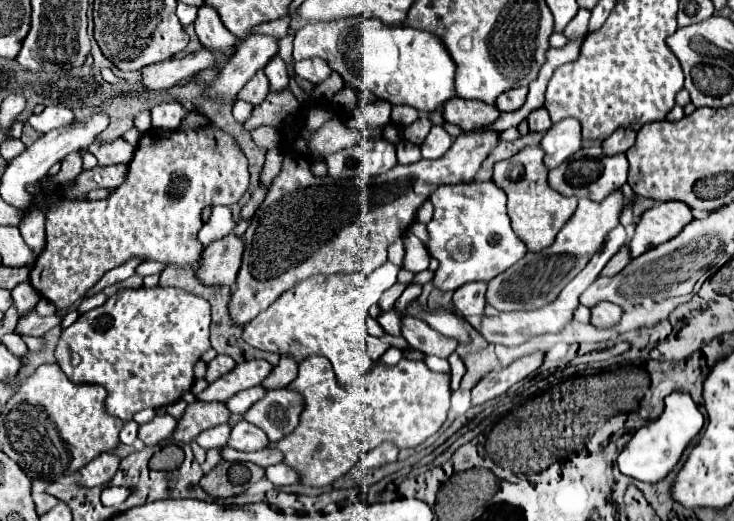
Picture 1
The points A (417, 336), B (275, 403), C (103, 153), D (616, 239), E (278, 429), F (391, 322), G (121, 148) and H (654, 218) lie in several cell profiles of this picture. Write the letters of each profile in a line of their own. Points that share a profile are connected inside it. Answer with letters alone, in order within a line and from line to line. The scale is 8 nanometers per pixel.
A
B E
C G
D
F
H

